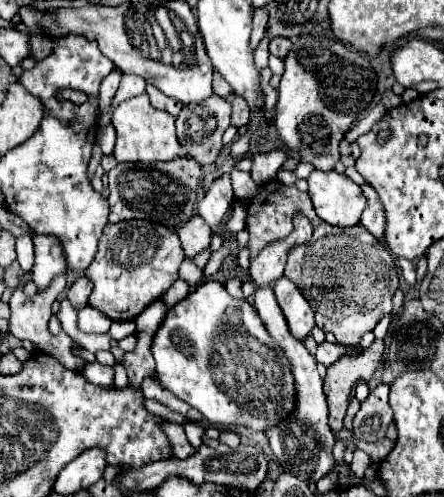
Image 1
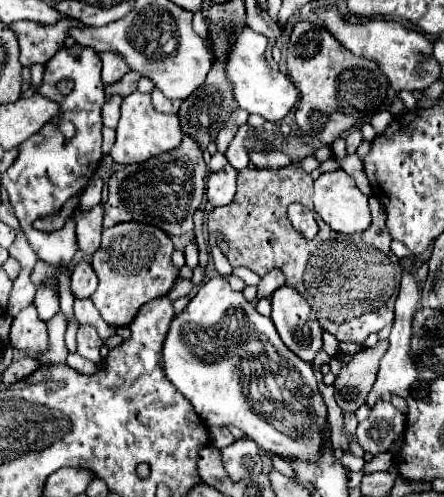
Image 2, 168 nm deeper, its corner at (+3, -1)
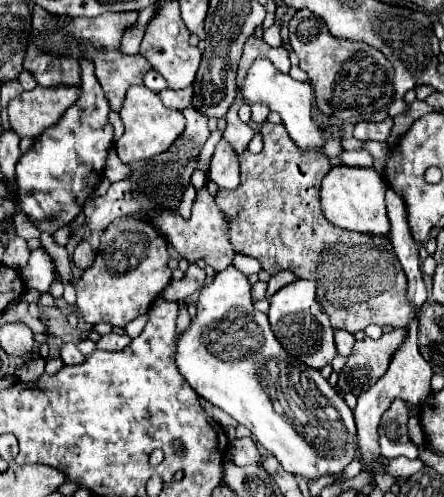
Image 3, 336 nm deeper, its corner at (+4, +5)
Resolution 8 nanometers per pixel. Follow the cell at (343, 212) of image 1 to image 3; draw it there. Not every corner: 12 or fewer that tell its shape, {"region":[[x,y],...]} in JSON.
{"region":[[334,166],[320,186],[334,226],[388,234],[386,182],[374,168]]}

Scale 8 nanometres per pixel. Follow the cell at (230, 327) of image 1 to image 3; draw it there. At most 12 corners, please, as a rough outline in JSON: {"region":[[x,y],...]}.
{"region":[[234,266],[200,290],[178,372],[286,472],[336,476],[352,410],[282,348]]}

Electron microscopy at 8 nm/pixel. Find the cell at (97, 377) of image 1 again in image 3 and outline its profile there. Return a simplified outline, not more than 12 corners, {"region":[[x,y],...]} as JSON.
{"region":[[74,342],[62,346],[64,364],[82,364],[86,356]]}

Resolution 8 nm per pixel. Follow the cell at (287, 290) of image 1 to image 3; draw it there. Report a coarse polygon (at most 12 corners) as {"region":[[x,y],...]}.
{"region":[[296,280],[270,298],[282,346],[312,368],[336,356],[316,284]]}

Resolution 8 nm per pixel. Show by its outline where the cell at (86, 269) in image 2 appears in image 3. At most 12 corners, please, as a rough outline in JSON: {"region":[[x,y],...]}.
{"region":[[80,242],[72,262],[80,270],[94,264],[94,252],[88,242]]}

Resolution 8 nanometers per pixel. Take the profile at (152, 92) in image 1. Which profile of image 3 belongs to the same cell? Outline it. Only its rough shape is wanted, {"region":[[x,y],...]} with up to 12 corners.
{"region":[[192,88],[162,90],[164,106],[184,110],[190,106]]}

